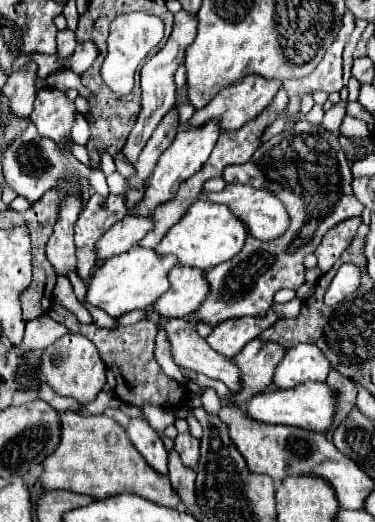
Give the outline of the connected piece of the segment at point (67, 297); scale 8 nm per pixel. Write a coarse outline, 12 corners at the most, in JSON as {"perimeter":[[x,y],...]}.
{"perimeter":[[64,274],[54,286],[54,302],[74,312],[82,324],[92,324],[90,312],[76,300]]}

